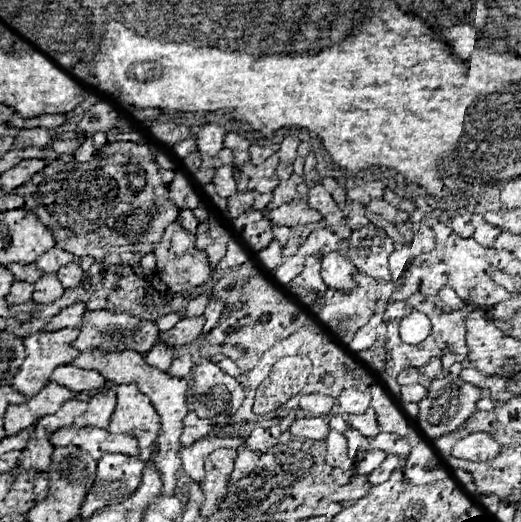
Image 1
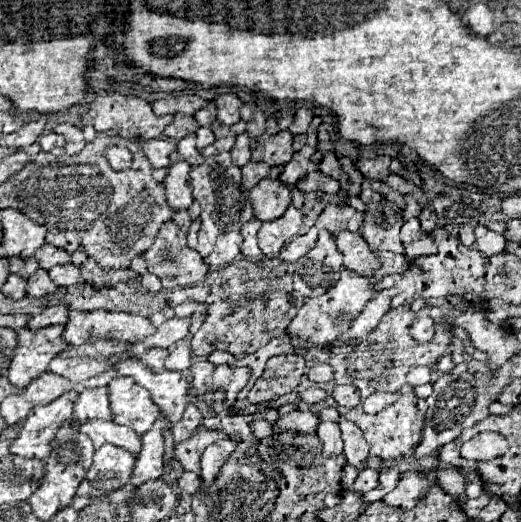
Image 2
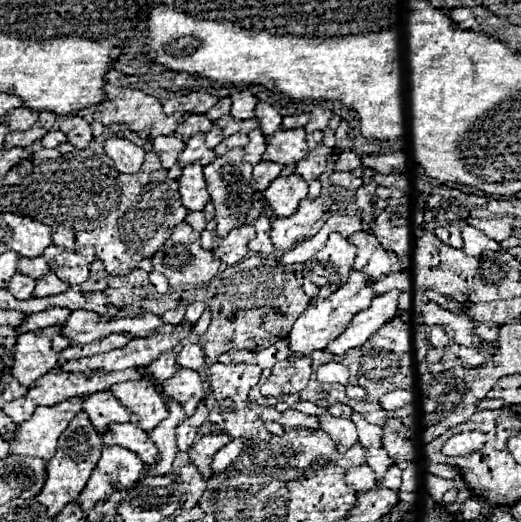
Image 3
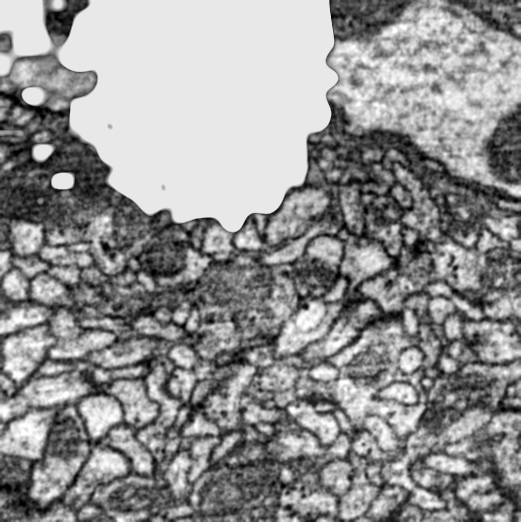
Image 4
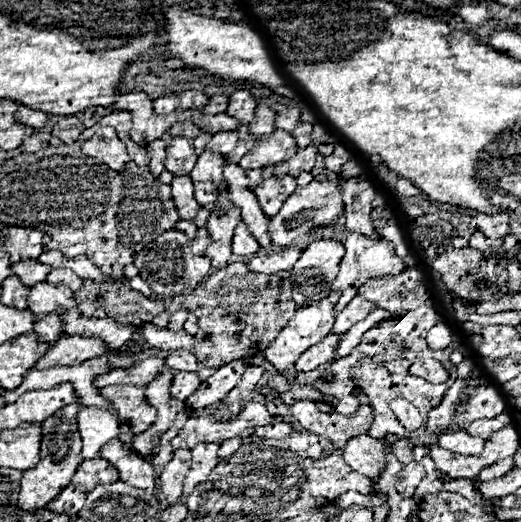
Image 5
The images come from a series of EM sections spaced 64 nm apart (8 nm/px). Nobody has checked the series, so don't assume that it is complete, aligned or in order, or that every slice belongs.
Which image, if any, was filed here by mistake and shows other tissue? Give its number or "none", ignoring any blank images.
none

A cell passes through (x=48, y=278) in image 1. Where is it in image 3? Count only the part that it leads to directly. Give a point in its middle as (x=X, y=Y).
(x=49, y=285)

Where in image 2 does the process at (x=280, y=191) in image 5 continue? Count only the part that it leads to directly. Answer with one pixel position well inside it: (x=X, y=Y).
(x=271, y=198)

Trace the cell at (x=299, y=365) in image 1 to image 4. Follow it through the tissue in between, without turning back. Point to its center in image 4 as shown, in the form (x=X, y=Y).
(x=279, y=378)

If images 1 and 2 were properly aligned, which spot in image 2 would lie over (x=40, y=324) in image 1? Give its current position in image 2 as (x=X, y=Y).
(x=35, y=319)

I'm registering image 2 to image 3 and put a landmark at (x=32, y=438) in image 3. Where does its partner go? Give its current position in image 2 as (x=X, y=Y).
(x=23, y=438)

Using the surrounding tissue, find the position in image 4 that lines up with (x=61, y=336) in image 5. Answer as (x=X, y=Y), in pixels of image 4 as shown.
(x=65, y=328)

